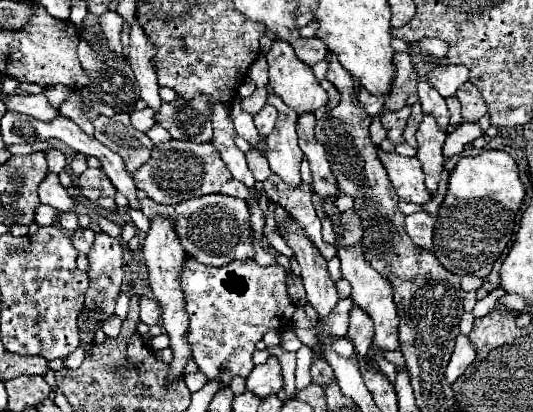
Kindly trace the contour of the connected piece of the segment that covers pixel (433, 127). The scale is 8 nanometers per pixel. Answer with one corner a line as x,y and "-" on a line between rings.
429,115
423,117
419,131
417,131
417,159
423,165
423,173
425,173
425,187
429,189
431,195
437,193
437,183
439,183
439,175
443,169
443,143
447,133
439,131
435,119
431,119

